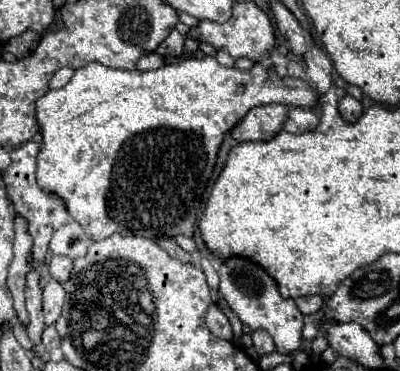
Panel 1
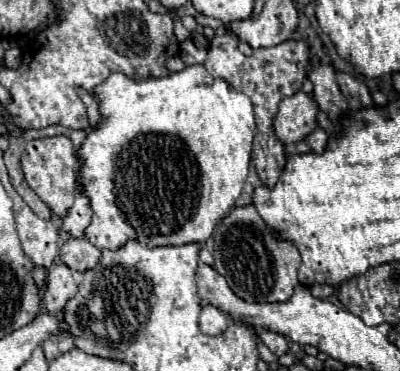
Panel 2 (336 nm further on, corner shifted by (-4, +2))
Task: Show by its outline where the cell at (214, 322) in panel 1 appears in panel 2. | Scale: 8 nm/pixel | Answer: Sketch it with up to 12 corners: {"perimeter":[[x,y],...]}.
{"perimeter":[[212,305],[202,307],[202,333],[220,335],[228,317]]}

